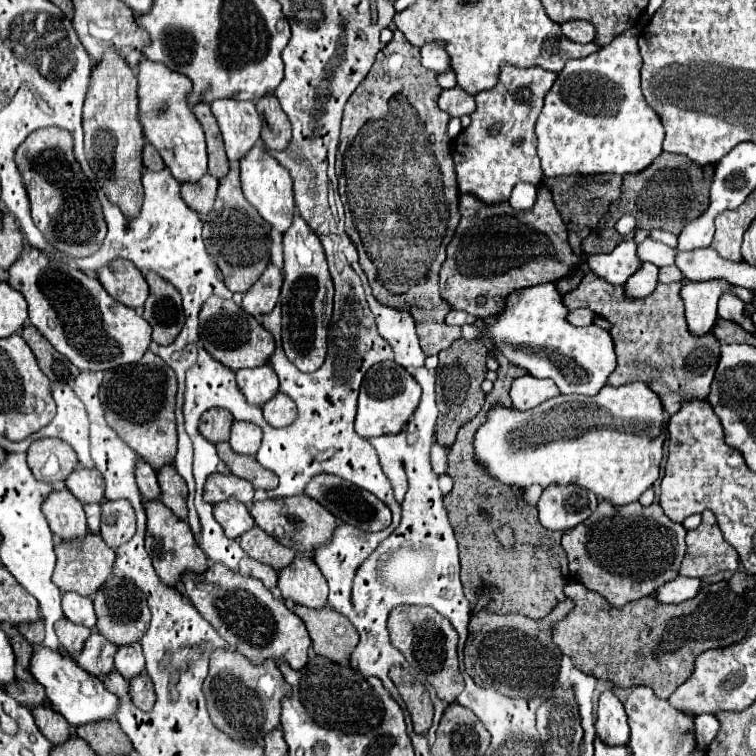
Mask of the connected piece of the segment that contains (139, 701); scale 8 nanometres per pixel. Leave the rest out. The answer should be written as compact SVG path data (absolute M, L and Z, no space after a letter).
M140 673L138 677L130 679L130 697L132 697L132 703L142 711L150 711L154 707L156 695L148 673Z

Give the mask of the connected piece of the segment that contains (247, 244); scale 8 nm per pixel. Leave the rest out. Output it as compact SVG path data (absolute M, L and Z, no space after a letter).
M236 167L220 179L216 203L204 219L204 243L208 253L220 267L224 283L230 291L246 293L270 263L270 223L264 221L242 195L240 175Z

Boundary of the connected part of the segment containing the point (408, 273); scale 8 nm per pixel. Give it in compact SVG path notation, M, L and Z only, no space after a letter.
M396 29L394 39L378 53L366 81L358 85L344 107L340 145L336 153L338 189L346 209L346 233L358 249L360 267L378 301L394 309L406 309L414 315L420 345L426 355L438 355L462 337L460 327L450 327L444 321L452 307L442 299L438 287L438 273L444 263L442 259L446 259L446 245L460 223L460 193L450 153L450 137L446 131L450 115L442 113L438 107L440 93L442 89L436 83L436 73L420 65L418 49L408 43L402 31Z

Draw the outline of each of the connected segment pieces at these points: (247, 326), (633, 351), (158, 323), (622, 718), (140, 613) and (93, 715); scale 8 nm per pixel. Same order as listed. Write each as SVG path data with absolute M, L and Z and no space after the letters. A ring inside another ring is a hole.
M216 295L210 297L202 305L198 321L200 321L200 339L204 343L204 349L208 349L208 353L214 355L216 361L230 367L232 371L264 365L274 353L272 333L268 333L252 315L240 313L240 307L232 299L222 299Z
M586 273L582 283L572 293L562 297L566 309L588 307L596 315L610 321L610 335L616 345L618 367L608 377L608 385L620 387L624 383L642 381L658 393L668 415L678 413L684 401L708 397L720 353L720 343L712 335L700 339L690 335L680 296L682 285L683 282L659 282L652 295L630 299L625 295L623 285L612 285L594 273ZM606 287L612 291L610 295L606 295Z
M146 271L144 277L150 285L150 295L144 303L144 319L154 329L152 341L156 341L158 345L170 345L184 325L180 293L172 283L162 279L154 271Z
M604 691L600 695L596 735L606 745L628 745L630 729L628 729L624 705L612 691Z
M110 577L94 595L94 609L96 609L96 629L114 645L130 645L140 641L150 625L150 609L146 603L144 593L128 579Z
M38 647L38 651L30 657L30 673L32 677L44 685L46 697L56 713L60 713L70 725L82 725L86 721L102 721L102 717L114 717L114 709L118 709L118 697L114 697L102 681L76 665L74 659L60 655L48 647Z

